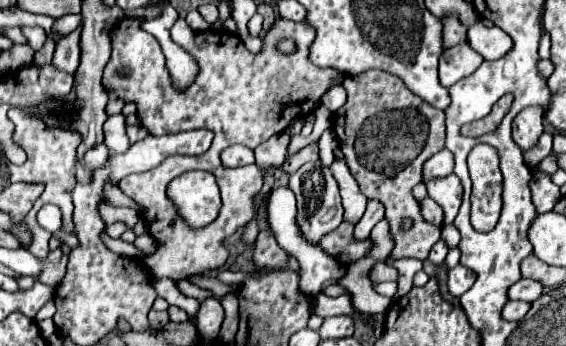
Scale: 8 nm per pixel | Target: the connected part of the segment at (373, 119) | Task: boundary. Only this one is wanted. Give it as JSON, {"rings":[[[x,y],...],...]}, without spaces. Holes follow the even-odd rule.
{"rings":[[[369,70],[359,76],[347,76],[343,86],[347,90],[347,102],[343,106],[345,114],[341,116],[341,120],[337,120],[335,116],[333,132],[339,138],[353,178],[361,184],[361,192],[369,200],[379,200],[385,206],[385,220],[389,222],[393,240],[393,250],[385,258],[385,262],[401,258],[425,260],[433,244],[441,238],[441,228],[435,228],[435,224],[427,224],[427,220],[423,220],[423,216],[419,214],[419,202],[413,198],[411,190],[423,180],[425,160],[445,146],[445,114],[415,96],[403,84],[403,80],[383,70]],[[411,146],[423,146],[423,150],[409,160]],[[403,218],[411,218],[415,222],[409,232],[403,232],[399,228]]]}

